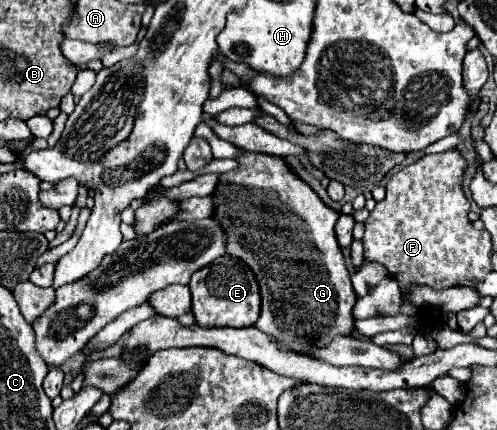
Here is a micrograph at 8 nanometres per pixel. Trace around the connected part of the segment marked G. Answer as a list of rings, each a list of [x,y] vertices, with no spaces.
[[[245,152],[237,160],[239,168],[223,174],[217,192],[213,194],[213,218],[221,222],[225,232],[229,232],[227,254],[237,256],[257,274],[261,286],[261,316],[255,326],[265,334],[275,336],[291,350],[317,350],[323,348],[333,336],[347,336],[355,332],[351,310],[357,298],[343,252],[337,244],[337,238],[333,236],[337,212],[327,208],[319,196],[287,168],[281,158]]]

